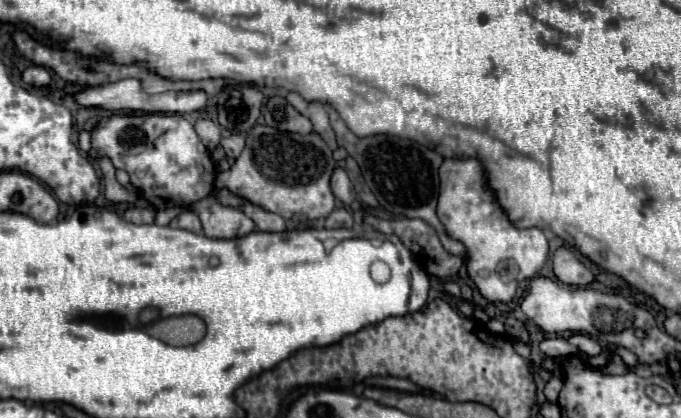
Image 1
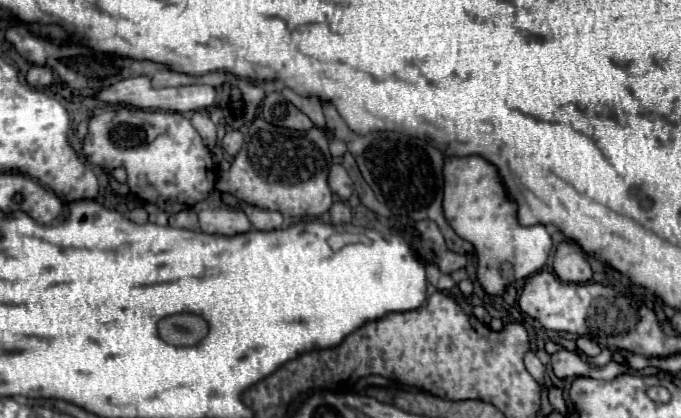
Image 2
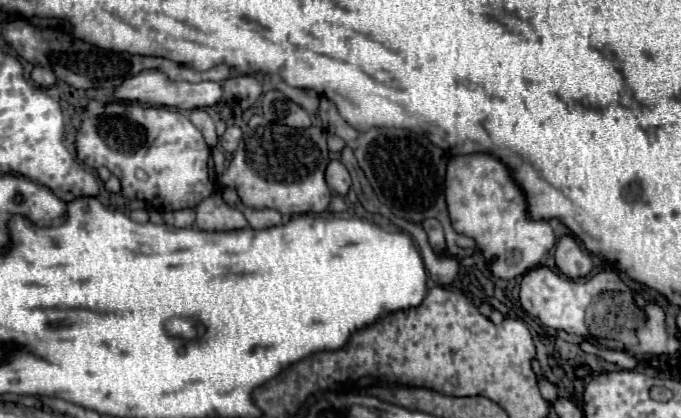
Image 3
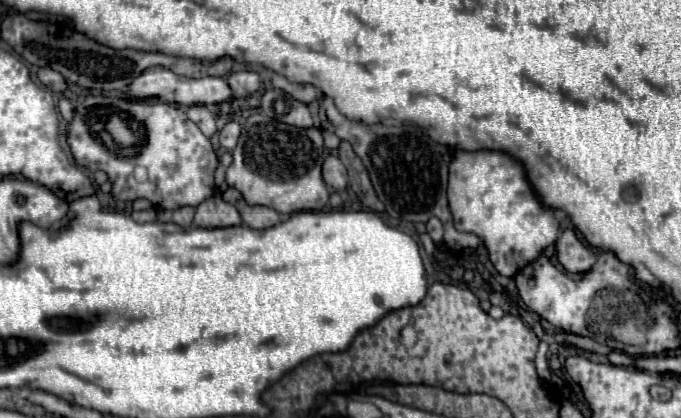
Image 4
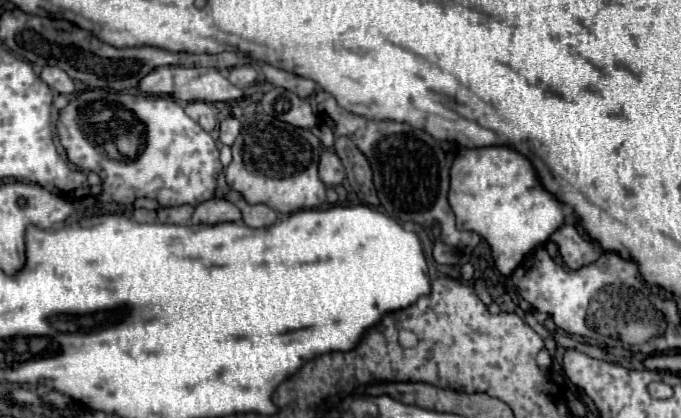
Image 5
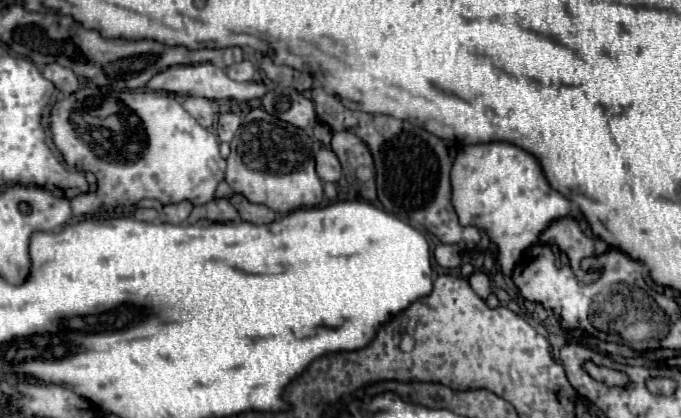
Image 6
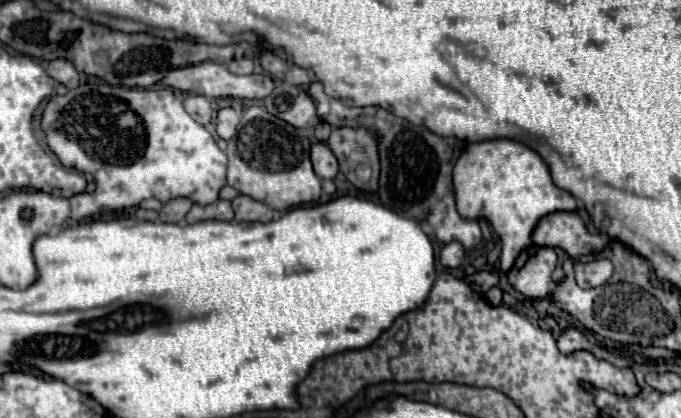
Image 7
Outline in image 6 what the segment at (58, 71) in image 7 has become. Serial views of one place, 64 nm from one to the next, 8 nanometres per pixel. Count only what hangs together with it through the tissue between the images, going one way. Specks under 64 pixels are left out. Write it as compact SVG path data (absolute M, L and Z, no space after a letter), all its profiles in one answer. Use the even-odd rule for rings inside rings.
M48 64L42 74L64 94L72 94L78 90L78 78L74 76L74 72L68 72L68 68L60 68L60 64Z

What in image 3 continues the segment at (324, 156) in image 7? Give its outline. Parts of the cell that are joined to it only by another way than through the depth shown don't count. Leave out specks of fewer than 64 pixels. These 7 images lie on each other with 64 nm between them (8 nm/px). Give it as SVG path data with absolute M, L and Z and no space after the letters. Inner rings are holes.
M332 160L328 164L328 168L326 168L326 182L328 182L330 190L336 192L336 194L340 194L340 196L346 196L348 190L350 190L350 184L352 184L348 170L338 160Z

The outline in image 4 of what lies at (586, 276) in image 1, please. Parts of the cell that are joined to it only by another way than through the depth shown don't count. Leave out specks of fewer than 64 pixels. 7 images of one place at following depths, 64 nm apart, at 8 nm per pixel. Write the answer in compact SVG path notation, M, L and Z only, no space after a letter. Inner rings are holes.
M564 230L560 234L560 238L556 240L556 256L558 262L572 274L588 272L596 262L596 254L592 252L592 248L582 244L574 230Z

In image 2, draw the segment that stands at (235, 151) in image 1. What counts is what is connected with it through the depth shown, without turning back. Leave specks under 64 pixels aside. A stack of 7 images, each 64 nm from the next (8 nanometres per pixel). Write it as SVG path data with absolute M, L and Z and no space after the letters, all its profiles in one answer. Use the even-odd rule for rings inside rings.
M230 130L230 132L222 138L222 148L224 148L230 156L236 156L236 154L240 152L240 148L242 148L242 142L244 142L242 134L240 134L238 130Z

